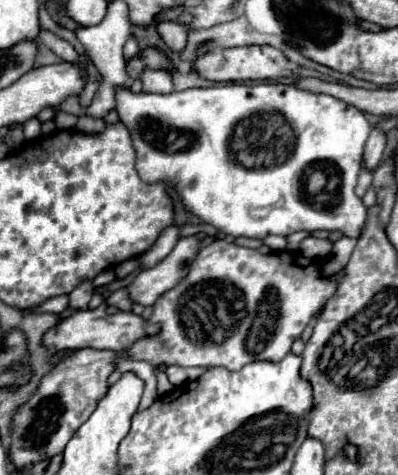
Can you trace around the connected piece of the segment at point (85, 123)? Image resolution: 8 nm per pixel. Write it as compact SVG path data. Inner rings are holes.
M83 115L83 117L79 117L79 129L87 131L87 133L99 133L99 131L105 129L105 121L89 117L89 115Z

